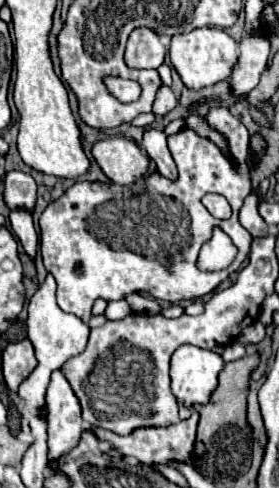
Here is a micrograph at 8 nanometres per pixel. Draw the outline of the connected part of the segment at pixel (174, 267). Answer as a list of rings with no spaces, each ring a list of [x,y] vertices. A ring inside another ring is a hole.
[[[227,108],[211,110],[207,122],[227,136],[231,152],[239,162],[239,170],[233,168],[213,142],[207,142],[185,128],[169,136],[169,150],[179,168],[177,182],[167,182],[167,178],[151,174],[147,184],[143,184],[145,190],[135,190],[135,198],[141,200],[121,200],[117,184],[77,182],[45,208],[39,218],[41,254],[47,272],[57,280],[57,304],[63,312],[89,322],[95,300],[121,300],[131,292],[147,292],[165,302],[193,300],[213,292],[231,272],[241,268],[253,240],[237,218],[243,200],[251,192],[249,168],[245,162],[249,132]],[[209,192],[223,194],[229,200],[233,208],[229,220],[213,218],[201,204],[201,198]],[[215,226],[233,240],[239,252],[229,268],[203,272],[197,268],[197,256],[201,246],[211,238]]]

